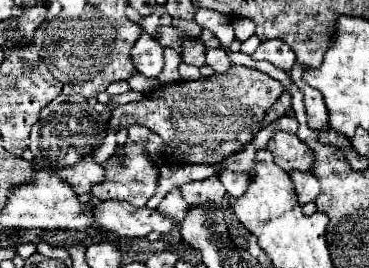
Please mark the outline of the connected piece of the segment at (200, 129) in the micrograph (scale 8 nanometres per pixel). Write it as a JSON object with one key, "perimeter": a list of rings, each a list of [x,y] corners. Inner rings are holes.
{"perimeter":[[[234,64],[226,74],[158,86],[140,102],[116,106],[110,120],[114,128],[138,122],[160,134],[166,144],[166,154],[172,156],[174,164],[216,164],[236,154],[254,138],[262,128],[266,112],[282,92],[284,86],[268,74]]]}

